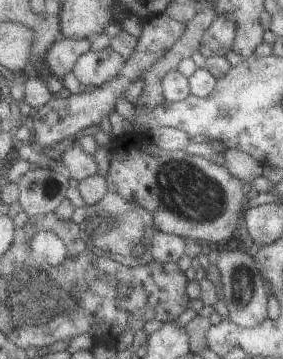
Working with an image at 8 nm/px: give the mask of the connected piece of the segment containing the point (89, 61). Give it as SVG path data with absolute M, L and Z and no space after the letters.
M110 47L101 51L86 51L72 65L72 74L83 87L97 87L116 76L124 58Z

